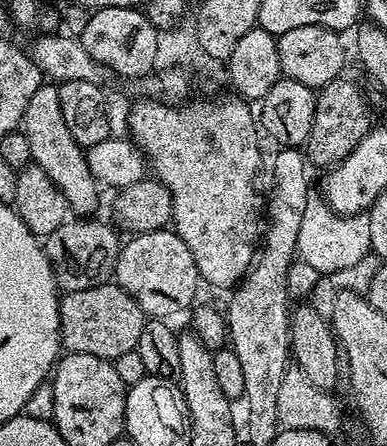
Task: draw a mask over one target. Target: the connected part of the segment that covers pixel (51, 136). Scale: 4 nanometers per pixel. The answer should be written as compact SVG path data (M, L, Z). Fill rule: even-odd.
M43 82L39 86L39 90L35 90L35 94L31 94L31 98L27 102L27 110L21 119L20 127L25 133L27 142L31 142L32 163L40 166L43 174L47 174L47 178L51 178L51 182L55 182L55 186L63 194L70 213L77 218L92 217L96 213L93 211L97 208L99 185L87 166L85 149L82 148L79 142L75 142L75 138L71 138L71 132L67 130L67 122L64 121L63 110L59 106L59 90L56 83Z

